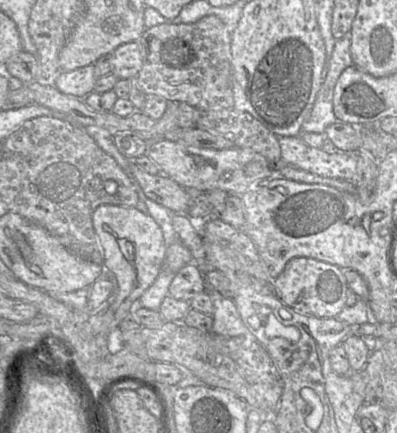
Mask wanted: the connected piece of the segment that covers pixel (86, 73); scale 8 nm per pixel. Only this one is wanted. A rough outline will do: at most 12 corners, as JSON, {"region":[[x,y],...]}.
{"region":[[94,64],[59,72],[60,92],[84,99],[95,91]]}

